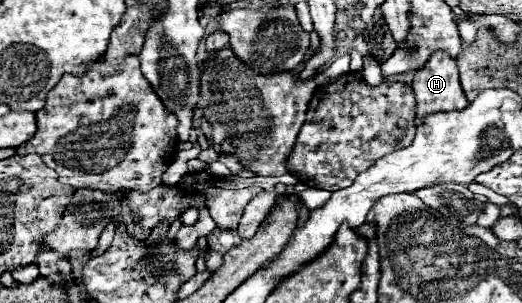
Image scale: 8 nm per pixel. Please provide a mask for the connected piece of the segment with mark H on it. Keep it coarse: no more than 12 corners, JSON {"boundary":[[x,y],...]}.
{"boundary":[[436,51],[416,71],[416,115],[468,105],[456,59]]}

